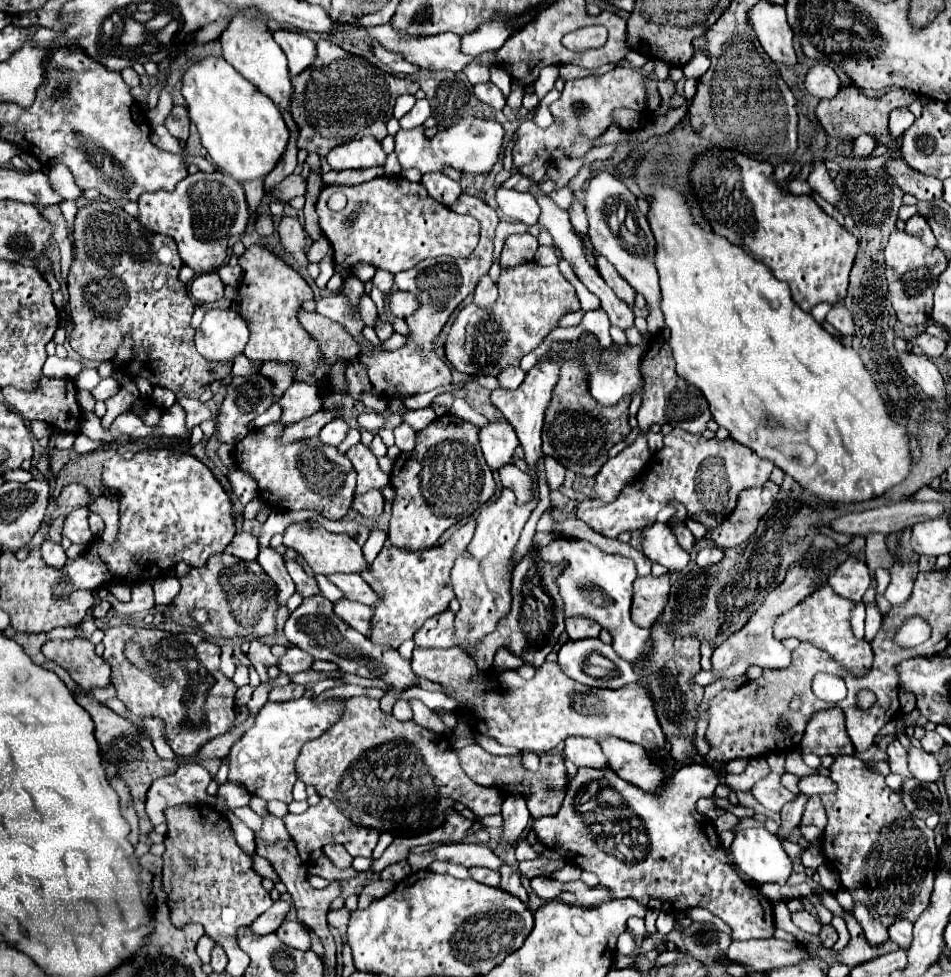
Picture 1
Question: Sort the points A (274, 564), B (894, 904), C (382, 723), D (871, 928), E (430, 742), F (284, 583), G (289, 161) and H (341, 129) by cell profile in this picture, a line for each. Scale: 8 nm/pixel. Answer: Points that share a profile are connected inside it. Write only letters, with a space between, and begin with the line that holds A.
A F
B
C E
D
G
H

